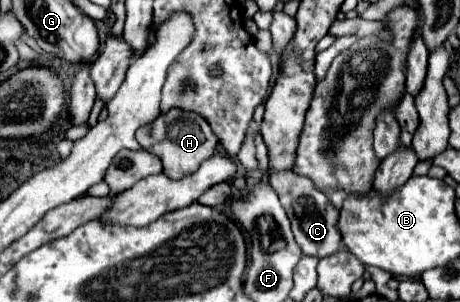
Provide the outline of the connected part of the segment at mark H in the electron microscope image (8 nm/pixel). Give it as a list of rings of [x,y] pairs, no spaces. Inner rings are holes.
[[[170,109],[166,113],[160,113],[150,125],[142,125],[138,129],[136,137],[138,137],[138,143],[146,151],[160,157],[160,161],[164,165],[164,173],[170,179],[182,179],[182,177],[198,171],[202,161],[212,157],[214,149],[218,145],[218,137],[212,133],[208,121],[202,115],[198,115],[194,111],[184,111],[184,109]]]

